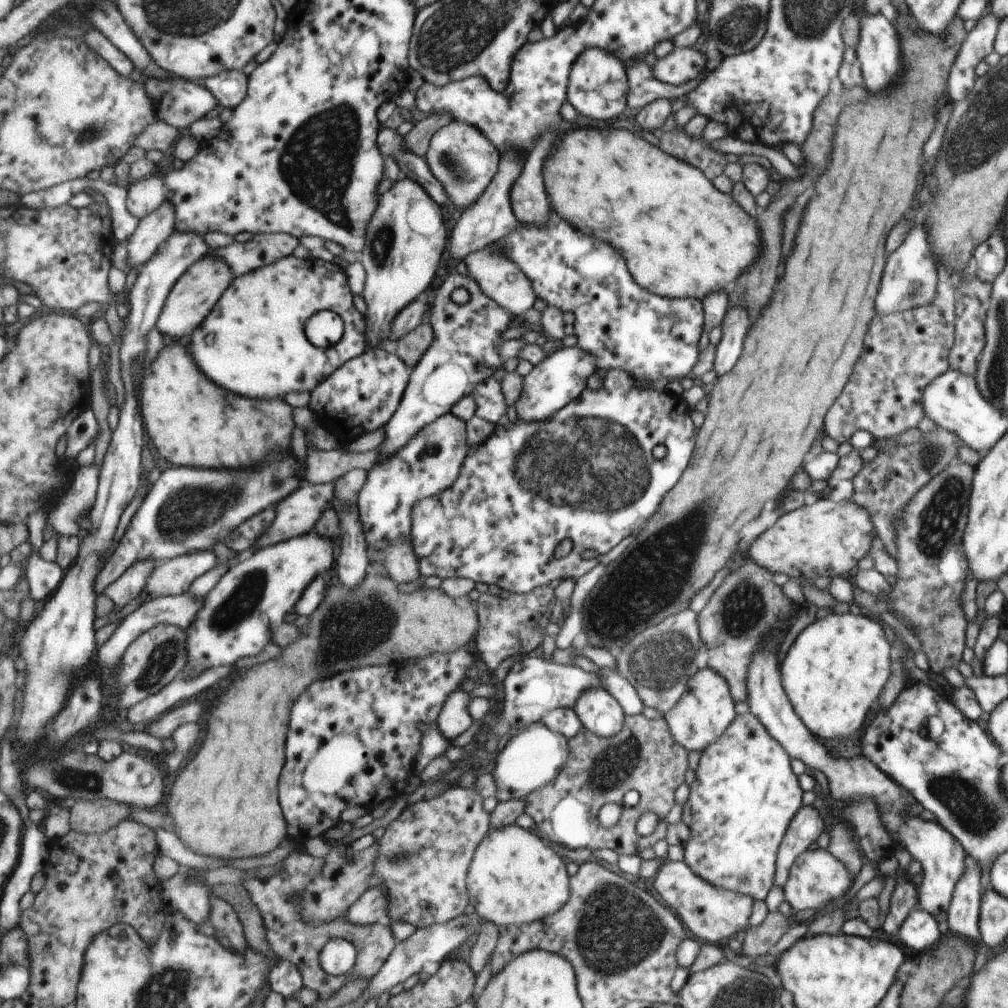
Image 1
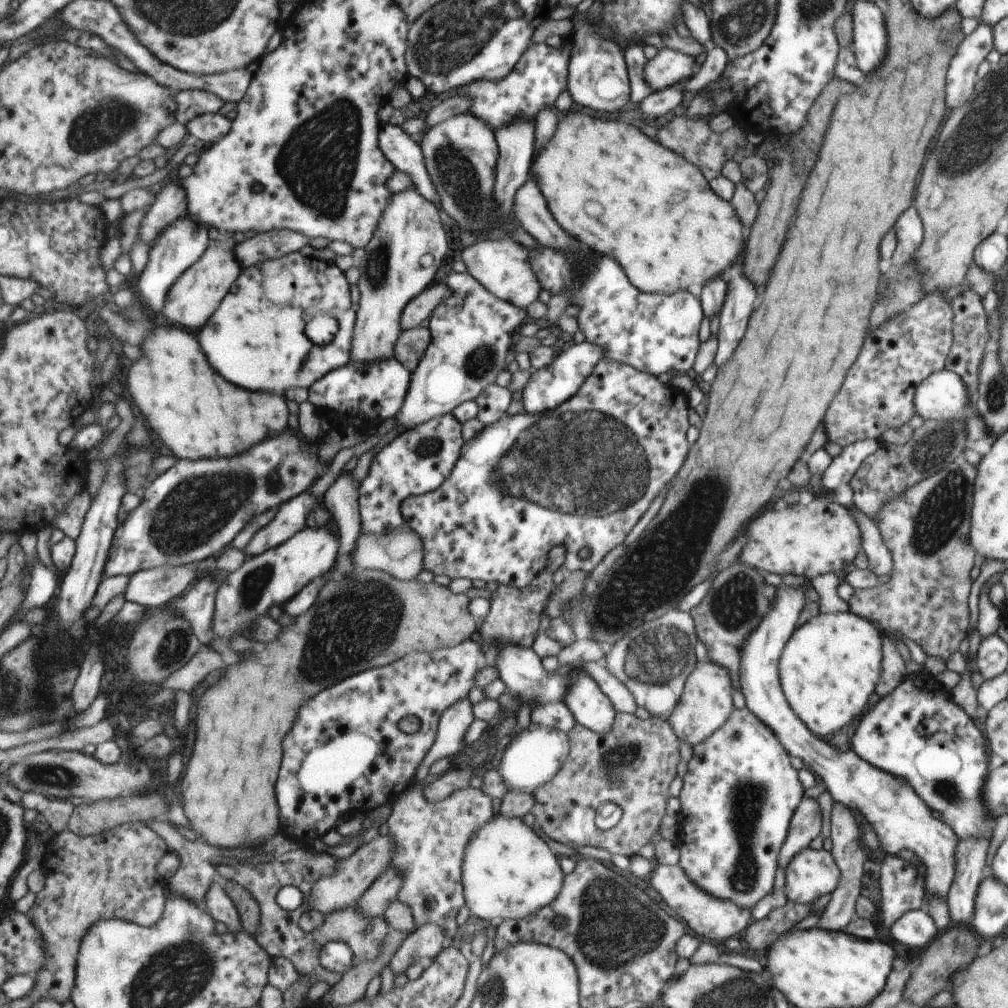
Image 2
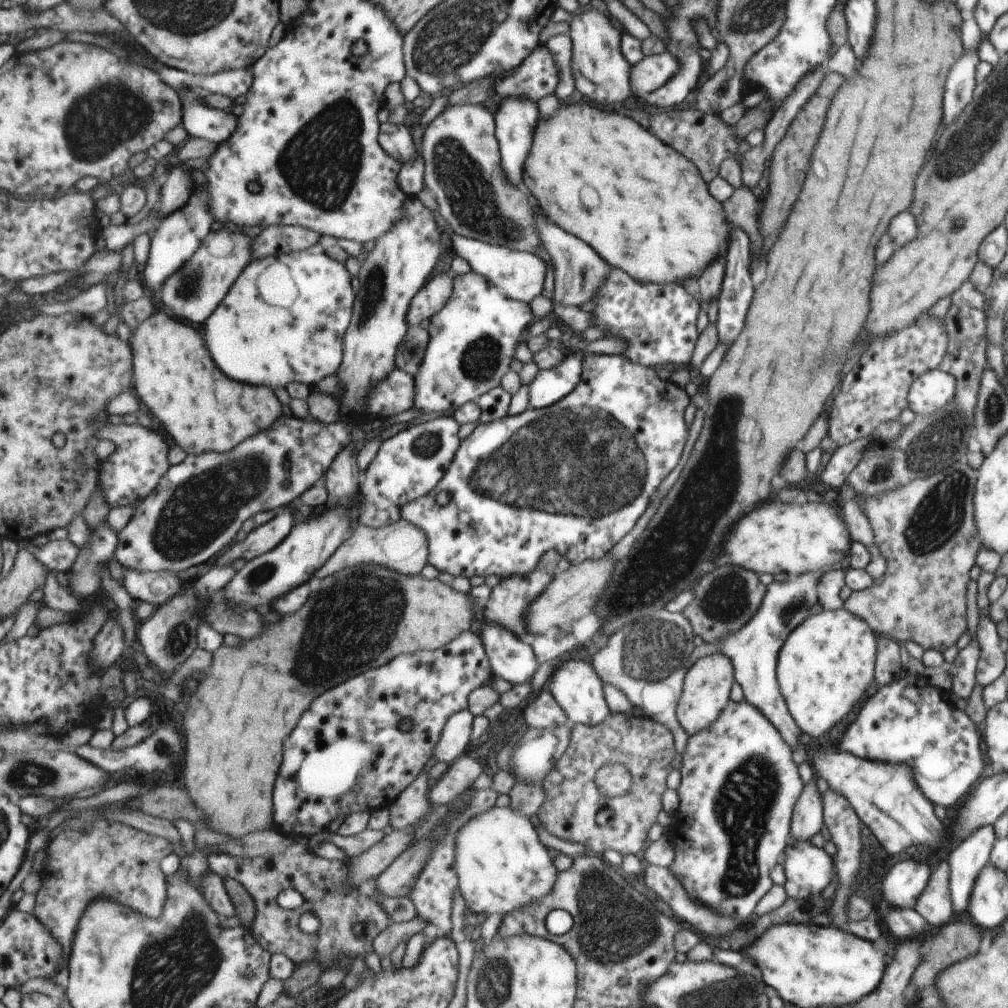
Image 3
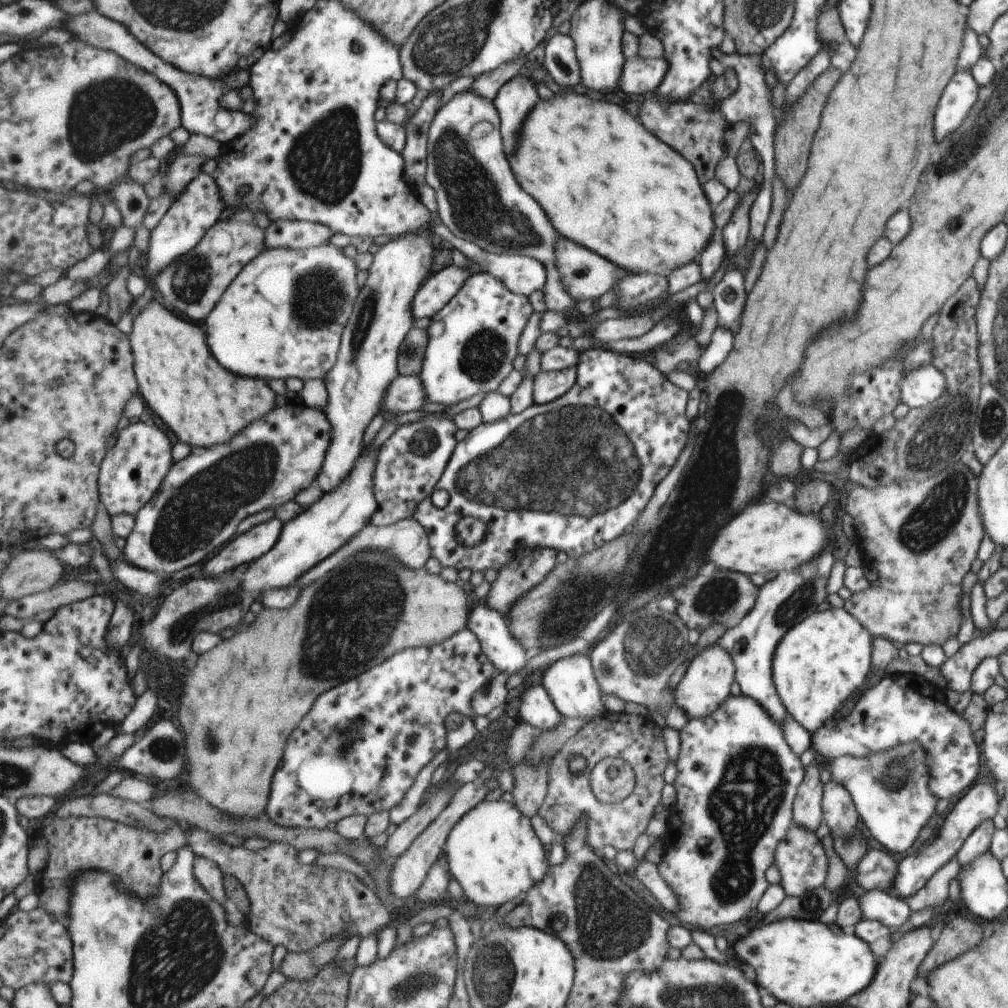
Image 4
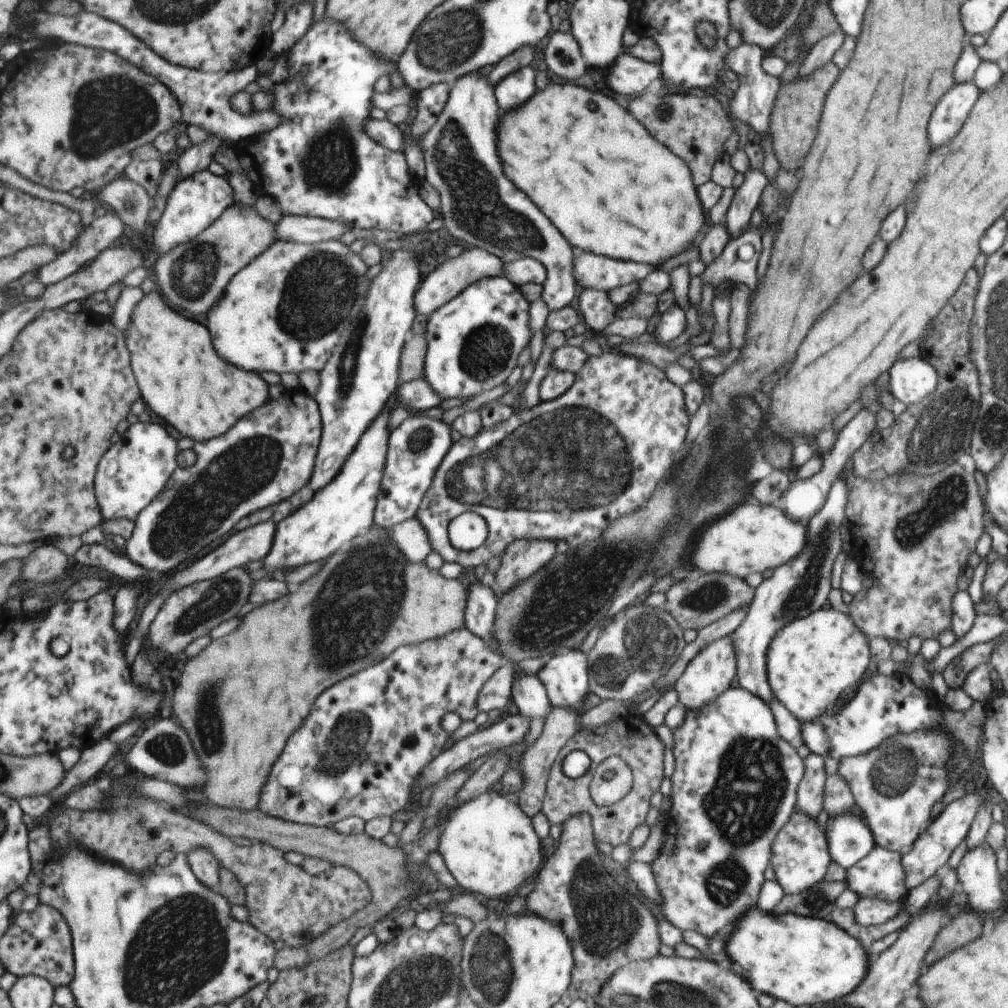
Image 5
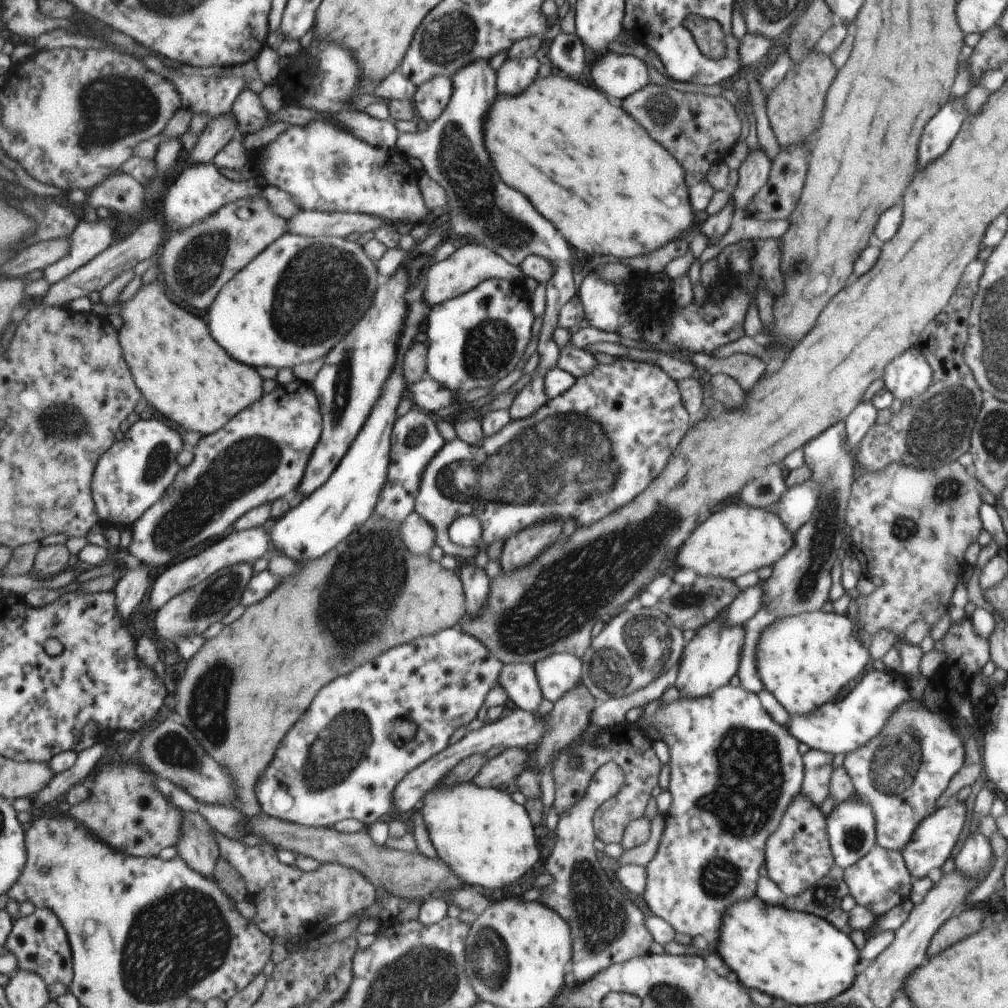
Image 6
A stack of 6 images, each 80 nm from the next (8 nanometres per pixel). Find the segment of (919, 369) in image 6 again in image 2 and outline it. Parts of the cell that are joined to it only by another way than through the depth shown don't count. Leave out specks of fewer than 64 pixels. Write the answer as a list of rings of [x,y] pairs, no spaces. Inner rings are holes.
[[[945,368],[937,371],[923,380],[916,388],[916,411],[923,420],[931,419],[934,421],[951,420],[956,421],[961,419],[964,422],[966,438],[969,440],[979,440],[979,438],[988,437],[988,432],[991,429],[987,426],[987,421],[976,412],[973,398],[969,398],[969,393],[966,392],[964,384],[961,382],[961,377],[957,376]]]

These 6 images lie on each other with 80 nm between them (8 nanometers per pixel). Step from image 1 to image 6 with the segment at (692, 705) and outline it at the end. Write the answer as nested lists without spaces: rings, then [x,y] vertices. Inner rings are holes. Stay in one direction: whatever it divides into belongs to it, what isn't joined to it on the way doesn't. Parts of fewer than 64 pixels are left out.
[[[725,613],[703,624],[695,631],[695,636],[689,642],[684,642],[674,684],[680,696],[697,699],[711,695],[715,690],[728,686],[731,677],[739,671],[744,629],[741,625],[721,626],[721,624],[725,624]]]

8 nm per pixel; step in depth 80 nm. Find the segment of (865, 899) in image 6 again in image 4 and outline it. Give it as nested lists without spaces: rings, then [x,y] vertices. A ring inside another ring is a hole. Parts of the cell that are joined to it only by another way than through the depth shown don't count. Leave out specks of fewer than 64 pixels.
[[[869,849],[855,867],[856,890],[878,890],[893,894],[898,866],[891,853]]]

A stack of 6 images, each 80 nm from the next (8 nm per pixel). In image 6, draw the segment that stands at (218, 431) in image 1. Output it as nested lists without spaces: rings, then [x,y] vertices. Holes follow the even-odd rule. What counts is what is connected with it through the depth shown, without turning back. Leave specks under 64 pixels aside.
[[[158,277],[152,283],[141,285],[134,297],[114,306],[102,303],[92,303],[91,312],[97,315],[118,314],[122,318],[120,343],[124,350],[124,357],[132,369],[137,386],[142,396],[151,406],[157,408],[163,416],[187,430],[201,432],[201,436],[209,436],[221,430],[233,416],[237,416],[253,402],[259,402],[263,396],[263,378],[256,368],[237,362],[231,358],[225,348],[221,348],[213,338],[207,322],[197,314],[181,308],[169,298],[169,290],[164,284],[163,277]]]

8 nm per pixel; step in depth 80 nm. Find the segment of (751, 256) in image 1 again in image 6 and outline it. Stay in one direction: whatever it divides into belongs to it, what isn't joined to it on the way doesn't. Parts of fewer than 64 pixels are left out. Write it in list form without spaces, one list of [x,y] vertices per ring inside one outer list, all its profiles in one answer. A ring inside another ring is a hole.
[[[549,74],[545,78],[535,78],[517,96],[497,94],[497,104],[493,104],[493,112],[489,112],[489,120],[485,120],[485,148],[489,148],[491,166],[495,166],[495,172],[499,174],[499,178],[505,184],[509,184],[513,190],[521,192],[523,196],[529,196],[529,200],[533,200],[533,204],[537,204],[537,212],[541,212],[541,216],[545,216],[545,220],[553,220],[553,224],[557,224],[557,228],[561,228],[561,236],[565,236],[565,240],[569,240],[569,244],[573,244],[573,248],[588,254],[589,258],[597,255],[611,255],[619,258],[648,255],[655,251],[655,248],[663,246],[665,242],[669,243],[669,240],[677,238],[679,232],[683,232],[687,228],[690,231],[694,227],[689,187],[685,182],[685,169],[680,162],[663,145],[652,140],[648,133],[643,128],[639,128],[621,108],[611,106],[603,92],[596,88],[583,86],[571,78]]]

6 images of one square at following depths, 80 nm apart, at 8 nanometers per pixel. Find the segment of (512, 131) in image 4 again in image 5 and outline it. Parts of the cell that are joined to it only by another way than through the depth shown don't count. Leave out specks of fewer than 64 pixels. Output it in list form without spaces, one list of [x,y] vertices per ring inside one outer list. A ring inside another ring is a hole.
[[[529,65],[506,74],[501,82],[497,82],[497,100],[501,100],[501,110],[519,106],[519,102],[527,100],[533,90],[533,69]]]

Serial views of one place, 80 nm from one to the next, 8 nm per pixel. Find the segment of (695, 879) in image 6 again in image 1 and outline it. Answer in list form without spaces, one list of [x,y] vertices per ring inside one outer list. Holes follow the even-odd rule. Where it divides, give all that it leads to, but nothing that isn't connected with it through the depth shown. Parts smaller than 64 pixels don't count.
[[[750,712],[737,715],[731,723],[728,724],[727,730],[715,739],[709,746],[703,748],[699,752],[699,758],[694,768],[695,780],[688,785],[688,797],[682,806],[681,821],[689,828],[688,840],[683,845],[682,861],[688,865],[690,869],[701,880],[712,884],[714,887],[731,891],[740,895],[748,896],[753,901],[763,901],[768,896],[771,884],[773,884],[776,872],[776,855],[779,853],[777,846],[783,842],[784,835],[787,834],[787,824],[789,820],[795,818],[793,814],[797,812],[797,808],[801,806],[801,788],[795,782],[795,776],[789,768],[789,755],[784,751],[784,747],[767,731],[767,729],[754,717]]]

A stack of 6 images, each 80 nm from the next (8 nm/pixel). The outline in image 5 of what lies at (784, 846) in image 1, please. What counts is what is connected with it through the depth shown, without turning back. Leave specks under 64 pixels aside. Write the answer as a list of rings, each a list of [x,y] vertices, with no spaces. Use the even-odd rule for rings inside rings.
[[[815,753],[805,756],[805,774],[799,784],[796,807],[810,817],[817,816],[822,810],[824,782],[826,781],[823,769],[823,757]]]

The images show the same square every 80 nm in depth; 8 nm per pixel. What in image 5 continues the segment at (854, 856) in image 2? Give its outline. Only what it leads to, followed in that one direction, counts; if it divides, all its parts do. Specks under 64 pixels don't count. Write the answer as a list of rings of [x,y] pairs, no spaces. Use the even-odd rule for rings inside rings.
[[[837,773],[831,774],[826,778],[823,798],[822,810],[828,816],[857,811],[855,808],[856,801],[848,784]]]

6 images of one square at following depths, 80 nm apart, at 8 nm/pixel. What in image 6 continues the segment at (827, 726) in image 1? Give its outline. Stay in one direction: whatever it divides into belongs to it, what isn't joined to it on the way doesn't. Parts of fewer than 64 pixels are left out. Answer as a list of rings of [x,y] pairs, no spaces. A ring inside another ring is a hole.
[[[815,610],[771,622],[769,628],[761,632],[755,662],[763,689],[772,694],[789,715],[801,716],[832,702],[845,684],[857,678],[869,662],[869,656],[853,638],[851,622],[845,615]]]

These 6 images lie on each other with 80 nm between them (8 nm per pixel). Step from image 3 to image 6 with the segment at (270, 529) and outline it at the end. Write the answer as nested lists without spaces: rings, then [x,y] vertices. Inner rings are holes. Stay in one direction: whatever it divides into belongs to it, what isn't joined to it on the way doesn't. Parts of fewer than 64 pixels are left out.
[[[262,526],[236,531],[230,536],[225,536],[224,540],[219,540],[217,544],[213,544],[213,547],[207,548],[205,552],[191,556],[189,560],[183,560],[181,564],[173,564],[173,566],[158,573],[150,592],[151,610],[155,613],[159,612],[175,596],[197,587],[201,582],[214,577],[220,571],[224,571],[225,568],[235,567],[237,564],[253,564],[258,558],[268,558],[269,548],[271,548],[271,538],[267,536],[267,531]]]

